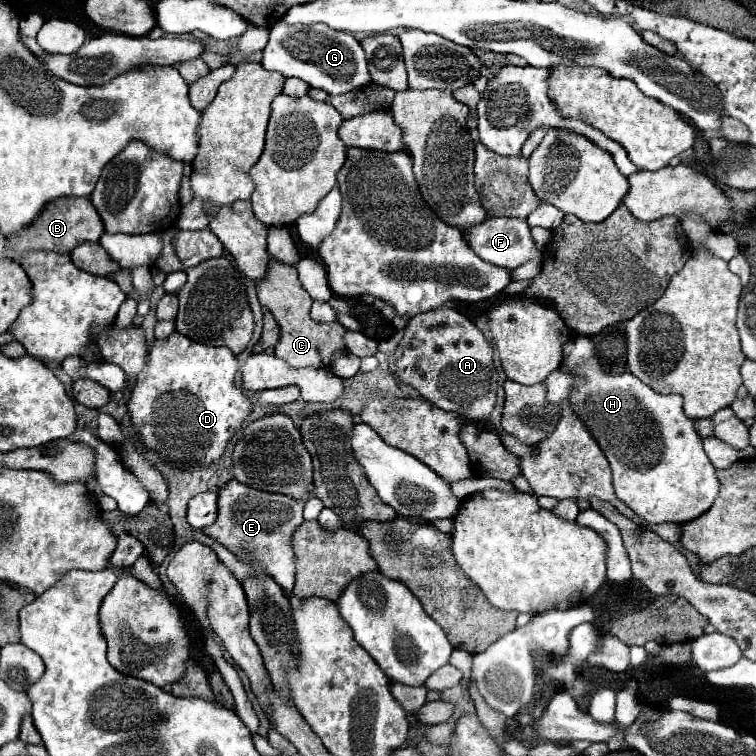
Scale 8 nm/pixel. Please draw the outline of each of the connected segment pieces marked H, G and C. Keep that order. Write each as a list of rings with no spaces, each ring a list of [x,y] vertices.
[[[585,335],[565,343],[559,371],[573,375],[569,407],[605,453],[613,469],[617,499],[631,507],[637,517],[649,525],[687,523],[713,505],[719,481],[703,451],[703,439],[683,413],[681,395],[655,393],[631,373],[605,373],[591,339]]]
[[[283,19],[271,25],[269,43],[263,49],[261,65],[267,71],[277,71],[287,77],[299,77],[311,87],[323,89],[331,95],[341,95],[361,85],[371,83],[365,51],[359,41],[343,31],[333,31],[323,23],[317,25],[287,25]]]
[[[269,261],[269,269],[267,269],[263,281],[255,283],[255,287],[257,287],[259,303],[273,313],[273,317],[281,329],[281,337],[275,345],[275,355],[285,359],[291,367],[295,367],[295,369],[297,367],[329,367],[331,355],[339,349],[345,349],[343,333],[347,329],[343,325],[317,323],[309,317],[309,309],[311,309],[313,299],[301,287],[295,267],[283,265],[277,261]]]

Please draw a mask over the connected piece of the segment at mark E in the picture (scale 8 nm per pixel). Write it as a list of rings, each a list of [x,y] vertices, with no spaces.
[[[231,479],[219,489],[217,501],[217,521],[203,529],[203,533],[227,547],[233,555],[243,557],[245,553],[253,555],[255,565],[269,573],[285,591],[293,591],[295,583],[295,553],[291,547],[291,539],[295,529],[303,523],[303,505],[311,497],[307,493],[305,499],[291,499],[287,495],[265,493],[247,485],[241,485],[237,479]]]

